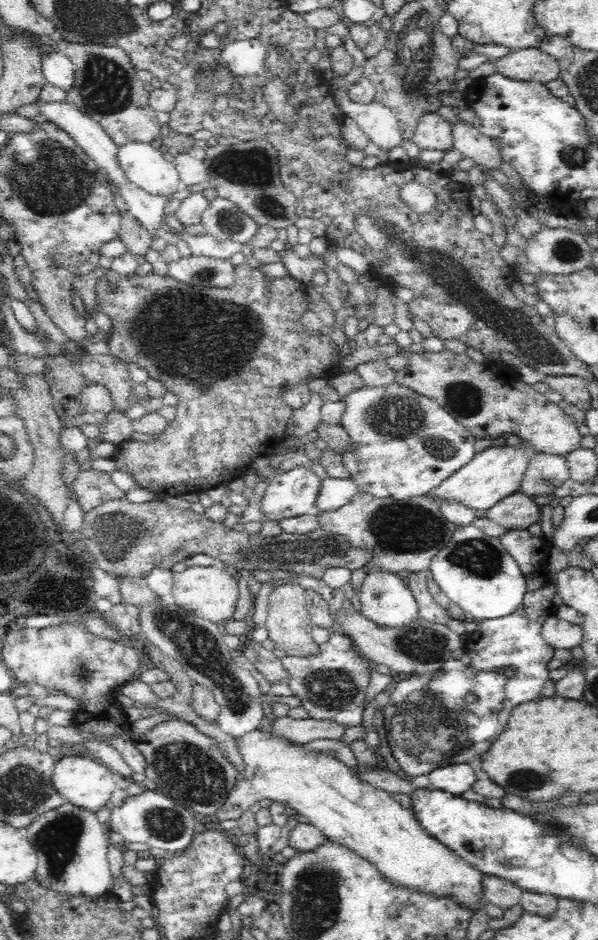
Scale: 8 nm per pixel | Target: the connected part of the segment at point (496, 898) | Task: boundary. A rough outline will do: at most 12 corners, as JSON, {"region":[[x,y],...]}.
{"region":[[482,875],[486,901],[504,910],[518,904],[523,891],[510,880]]}

